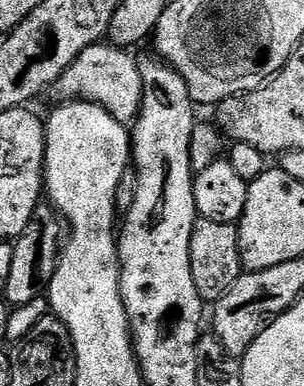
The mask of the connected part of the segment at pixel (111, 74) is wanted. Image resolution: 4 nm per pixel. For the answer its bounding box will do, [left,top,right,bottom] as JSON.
[52,43,143,127]

